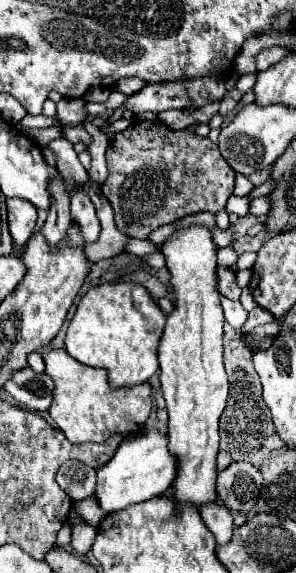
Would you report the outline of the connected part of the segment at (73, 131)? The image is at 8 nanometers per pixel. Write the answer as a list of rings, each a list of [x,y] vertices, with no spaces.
[[[78,124],[78,126],[64,126],[64,128],[62,128],[62,136],[64,136],[68,142],[72,142],[72,144],[76,144],[76,142],[90,144],[90,134],[84,130],[82,124]]]

